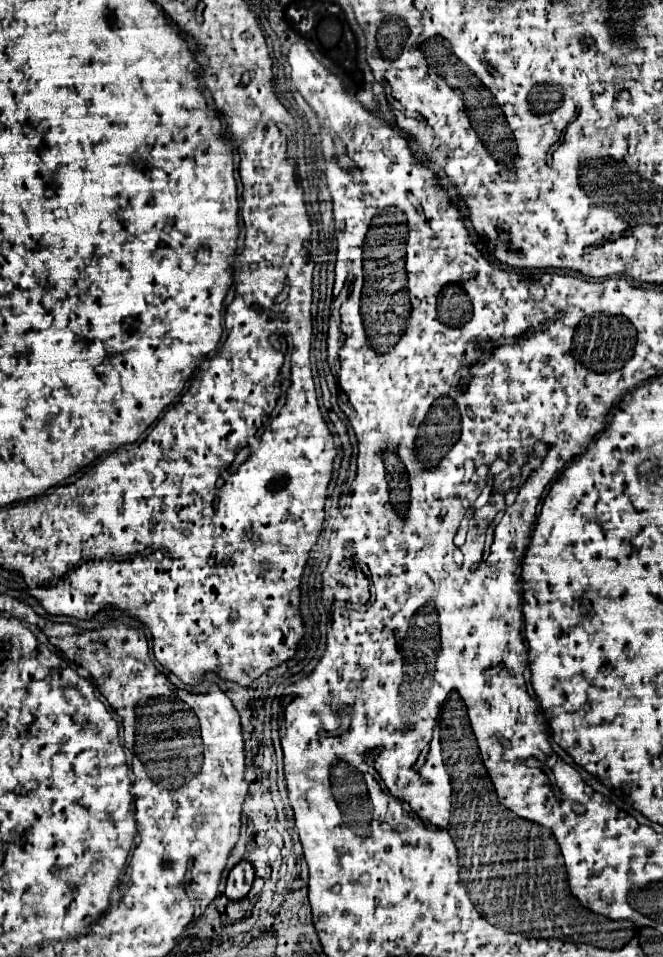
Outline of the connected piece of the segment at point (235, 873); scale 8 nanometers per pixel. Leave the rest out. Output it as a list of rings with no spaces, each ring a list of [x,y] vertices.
[[[240,861],[232,867],[232,871],[228,873],[228,879],[226,879],[226,897],[236,901],[236,899],[242,899],[246,897],[246,893],[250,891],[252,887],[252,881],[254,881],[254,867],[250,861]]]

